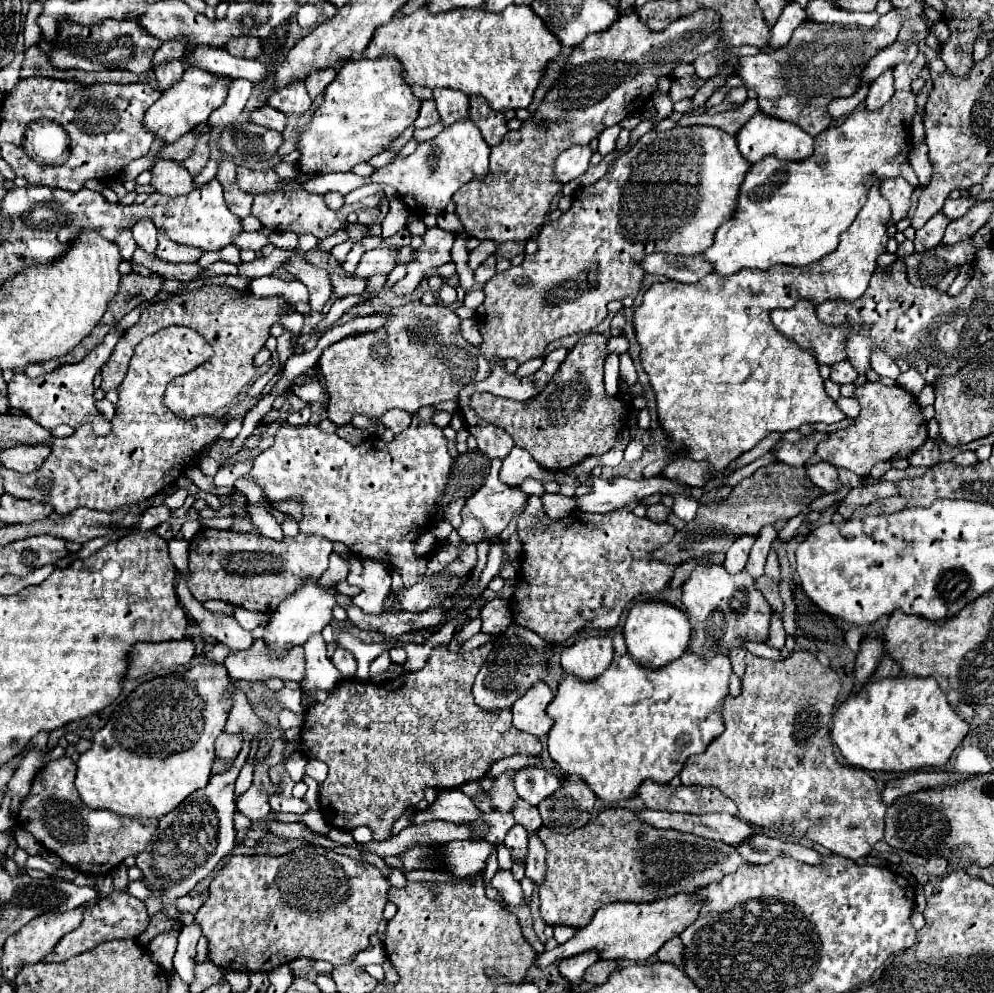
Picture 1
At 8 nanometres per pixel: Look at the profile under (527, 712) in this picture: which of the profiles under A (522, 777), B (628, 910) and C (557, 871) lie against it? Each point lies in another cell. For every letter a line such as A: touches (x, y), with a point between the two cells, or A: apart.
A: apart
B: apart
C: apart

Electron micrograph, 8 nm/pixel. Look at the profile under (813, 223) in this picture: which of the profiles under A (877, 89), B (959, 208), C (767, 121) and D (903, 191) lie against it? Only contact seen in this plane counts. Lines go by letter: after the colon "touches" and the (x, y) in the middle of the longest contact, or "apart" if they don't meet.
A: touches (881, 105)
B: apart
C: touches (786, 159)
D: touches (889, 177)

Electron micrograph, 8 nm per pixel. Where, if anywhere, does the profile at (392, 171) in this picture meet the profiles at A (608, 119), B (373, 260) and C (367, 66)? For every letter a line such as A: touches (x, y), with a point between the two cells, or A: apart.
A: touches (476, 178)
B: apart
C: touches (330, 173)

